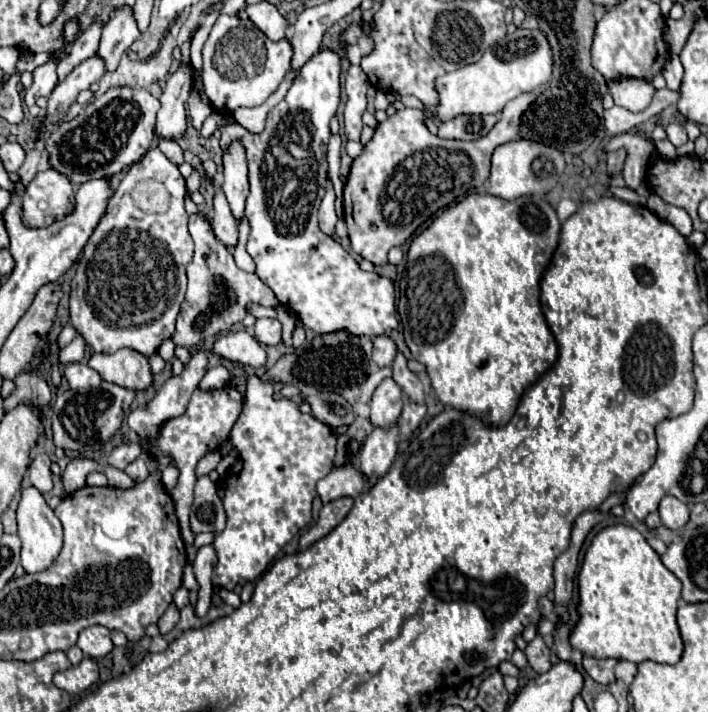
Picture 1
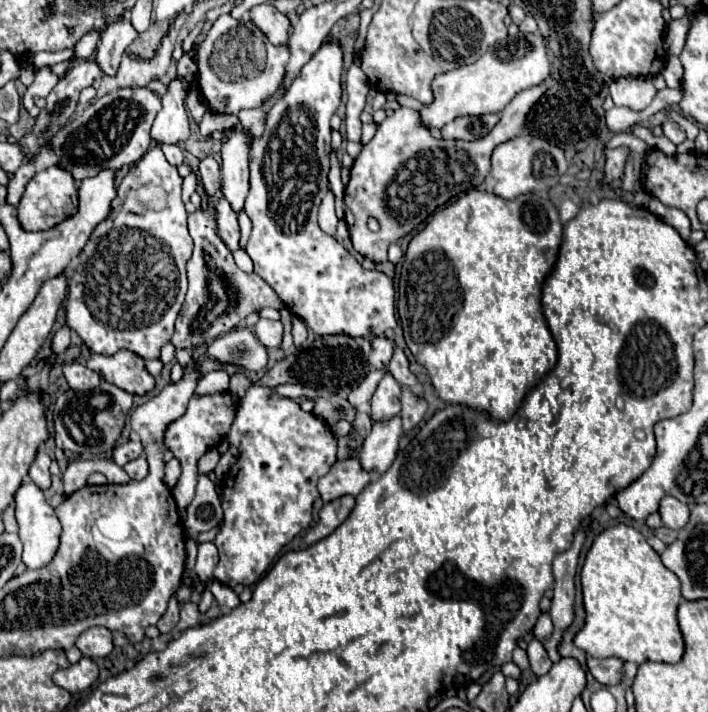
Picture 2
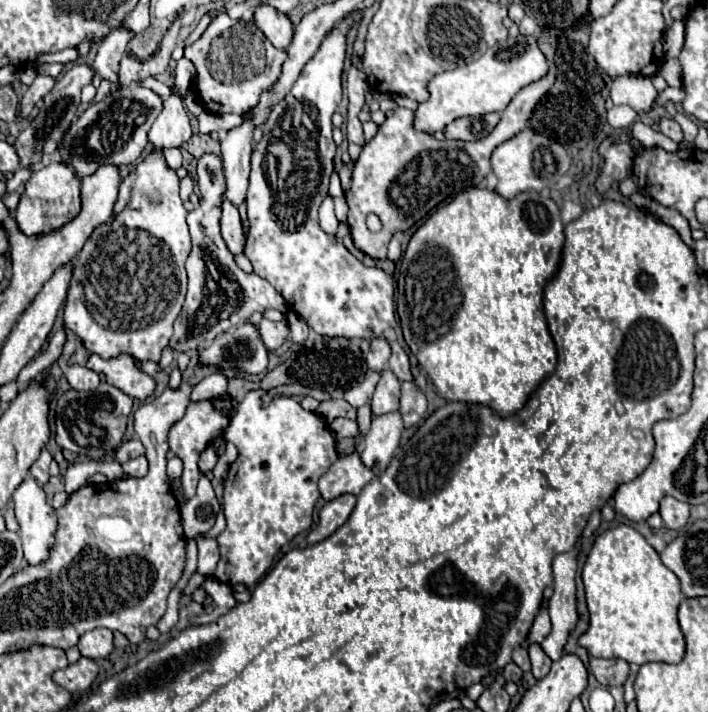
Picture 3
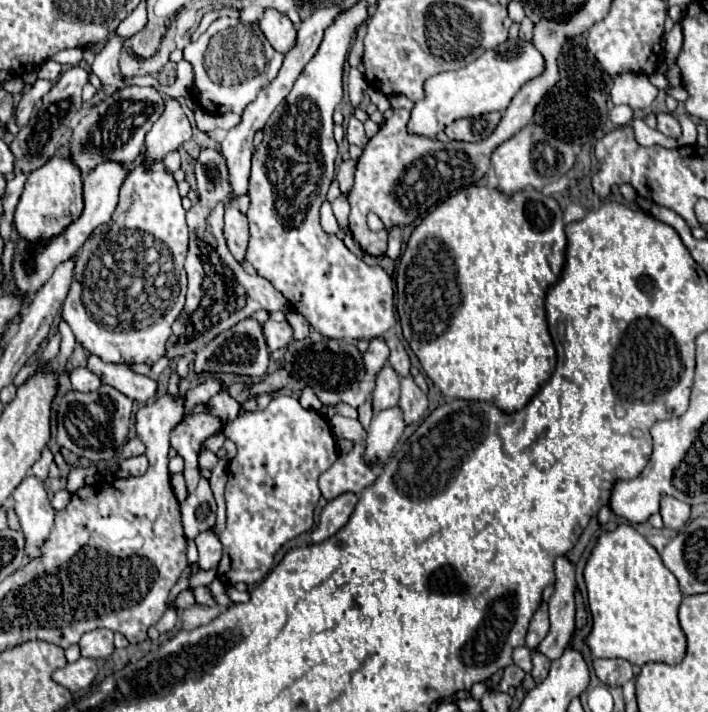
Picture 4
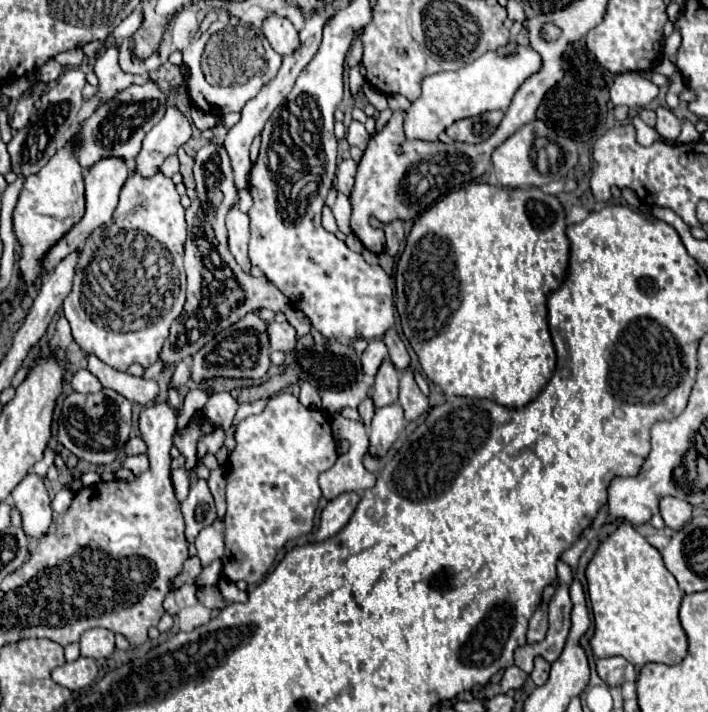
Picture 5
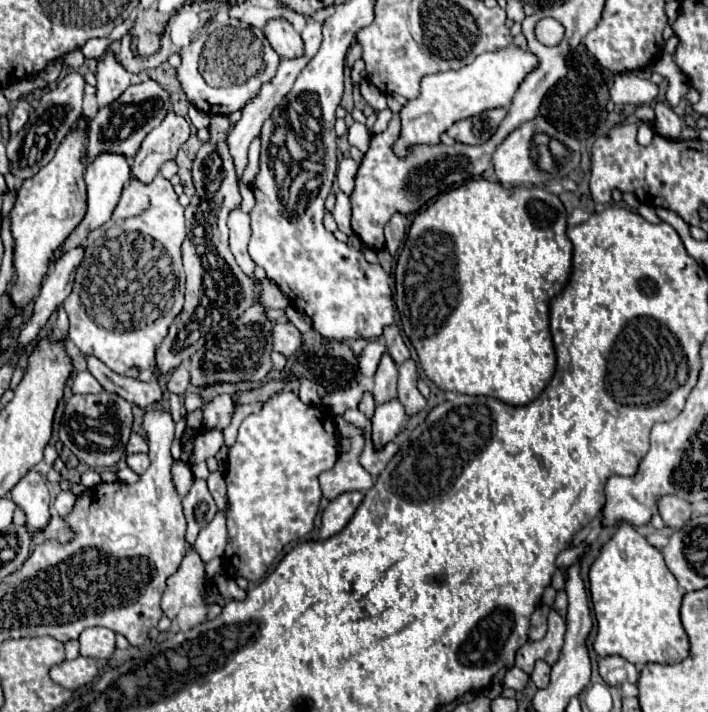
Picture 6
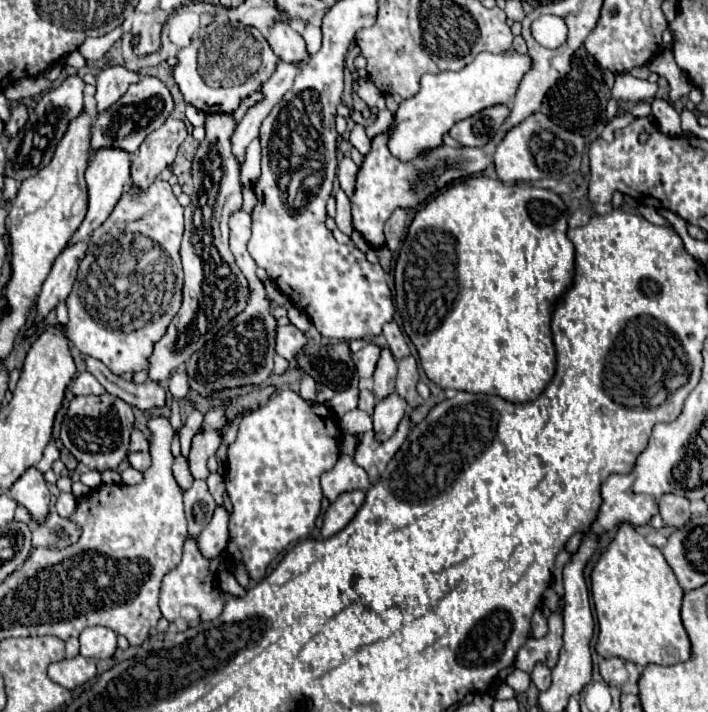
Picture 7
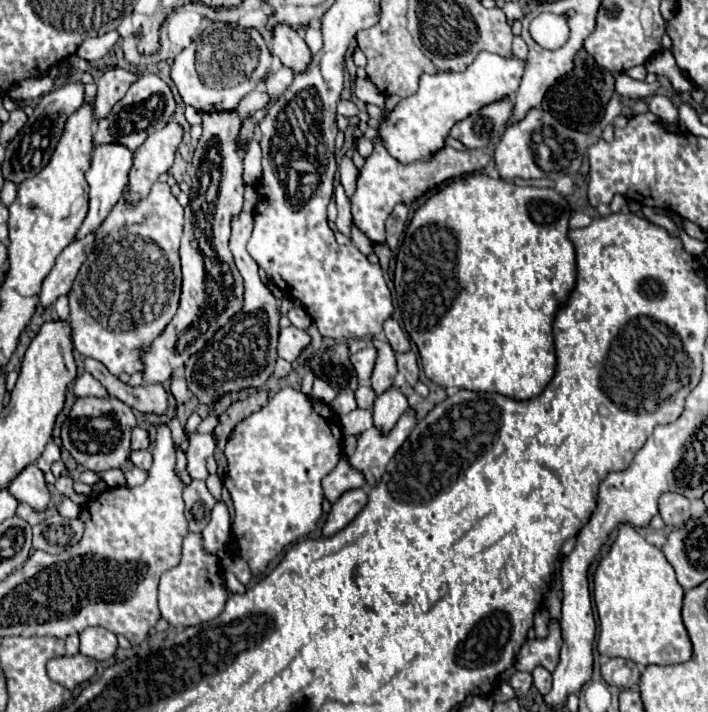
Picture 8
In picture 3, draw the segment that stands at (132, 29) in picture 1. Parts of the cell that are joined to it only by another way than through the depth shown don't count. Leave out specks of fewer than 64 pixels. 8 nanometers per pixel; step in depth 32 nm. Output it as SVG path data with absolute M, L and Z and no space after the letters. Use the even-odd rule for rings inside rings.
M126 26L112 28L100 42L98 42L98 54L94 58L94 68L100 78L106 80L118 80L118 64L124 54L124 48L134 38L134 32Z

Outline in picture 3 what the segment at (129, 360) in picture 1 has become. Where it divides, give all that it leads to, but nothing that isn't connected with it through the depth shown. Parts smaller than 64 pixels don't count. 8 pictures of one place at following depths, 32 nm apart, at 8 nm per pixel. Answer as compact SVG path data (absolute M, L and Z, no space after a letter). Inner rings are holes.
M92 354L88 360L88 368L94 370L96 374L102 372L108 384L120 388L132 398L144 400L156 388L154 378L144 374L140 370L140 362L130 354L118 354L116 358L110 358L110 360L104 360L98 354Z

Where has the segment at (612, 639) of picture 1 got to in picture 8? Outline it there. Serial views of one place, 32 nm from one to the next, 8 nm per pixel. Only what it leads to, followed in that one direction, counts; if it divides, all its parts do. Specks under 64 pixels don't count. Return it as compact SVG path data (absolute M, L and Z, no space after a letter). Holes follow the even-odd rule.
M622 524L608 554L598 562L594 572L594 602L600 620L600 636L596 644L598 652L610 658L620 656L632 660L642 668L648 664L680 664L690 660L692 644L680 616L682 596L684 590L680 588L676 574L672 572L672 566L664 558L662 550L648 544L644 536L640 536L630 524Z

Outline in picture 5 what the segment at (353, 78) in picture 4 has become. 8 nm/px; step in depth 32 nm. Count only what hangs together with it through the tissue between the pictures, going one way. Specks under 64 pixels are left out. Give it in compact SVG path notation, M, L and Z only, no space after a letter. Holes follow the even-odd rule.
M350 68L350 92L352 92L352 98L356 100L358 92L362 90L362 86L366 84L364 76L360 74L360 68Z

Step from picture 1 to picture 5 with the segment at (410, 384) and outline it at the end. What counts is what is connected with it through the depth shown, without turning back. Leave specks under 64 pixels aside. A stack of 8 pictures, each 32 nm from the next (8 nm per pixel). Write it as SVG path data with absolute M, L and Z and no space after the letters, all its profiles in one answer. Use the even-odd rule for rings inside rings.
M388 330L386 336L384 336L384 342L388 344L388 350L390 350L390 362L398 368L398 370L406 370L410 366L410 356L400 340L400 336L394 332L394 330Z

